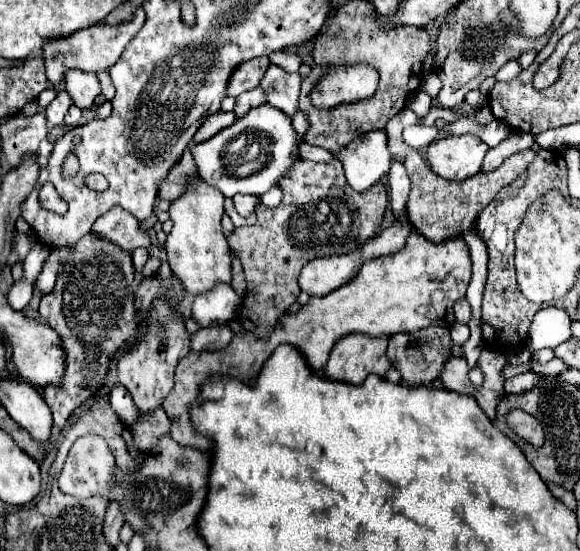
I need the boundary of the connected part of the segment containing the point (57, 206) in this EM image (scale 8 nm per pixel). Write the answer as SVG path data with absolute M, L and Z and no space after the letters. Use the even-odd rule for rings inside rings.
M55 191L43 193L43 195L41 195L41 203L43 203L43 207L47 207L47 209L59 213L59 215L65 215L65 213L67 213L67 203L65 203Z

